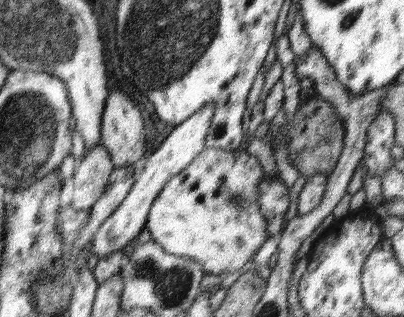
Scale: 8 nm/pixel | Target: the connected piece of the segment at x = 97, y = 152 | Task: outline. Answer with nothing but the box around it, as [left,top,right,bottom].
[69,144,114,211]

